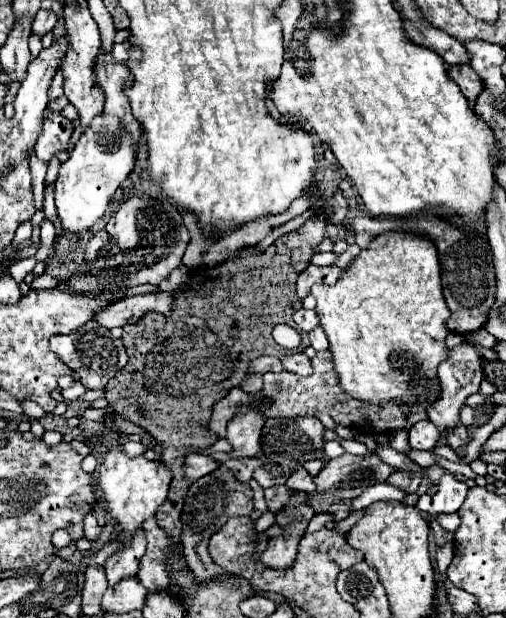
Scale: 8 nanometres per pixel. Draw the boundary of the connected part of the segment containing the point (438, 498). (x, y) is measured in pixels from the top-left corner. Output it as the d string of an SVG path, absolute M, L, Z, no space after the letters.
M451 473L441 477L439 491L433 495L431 509L427 511L431 517L431 529L433 529L437 547L445 545L445 529L437 523L437 517L443 513L457 513L459 507L463 505L463 501L467 499L467 491L469 491L467 483L455 481L455 477Z

